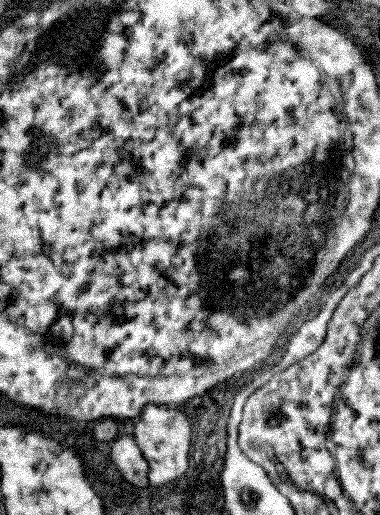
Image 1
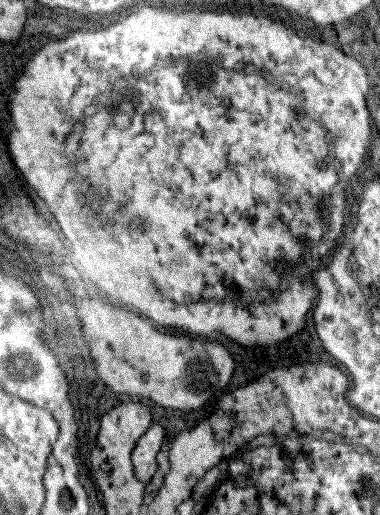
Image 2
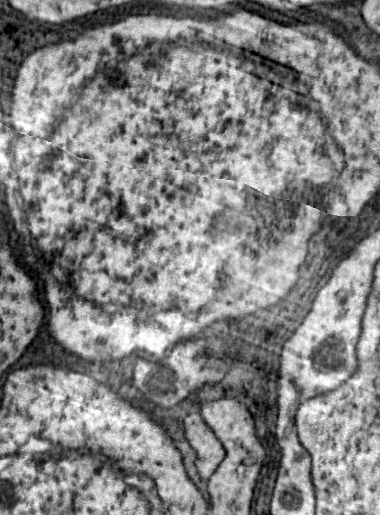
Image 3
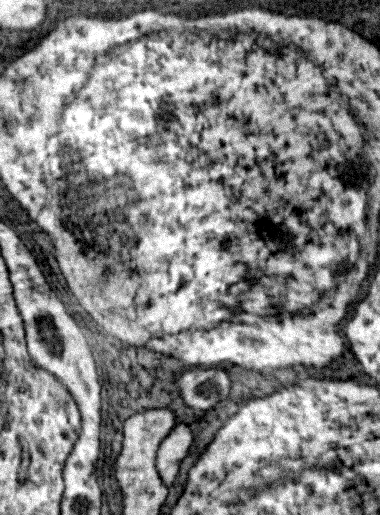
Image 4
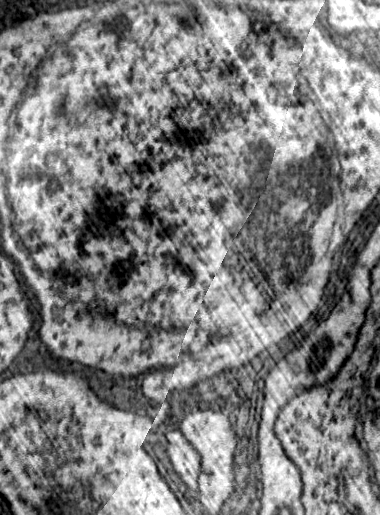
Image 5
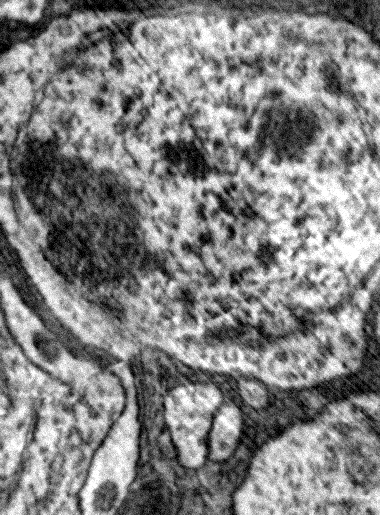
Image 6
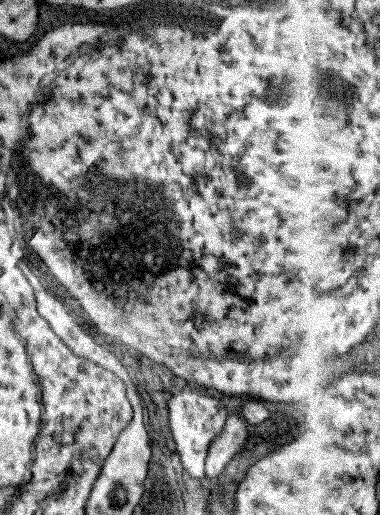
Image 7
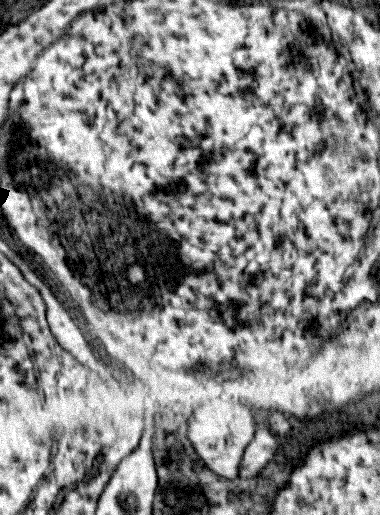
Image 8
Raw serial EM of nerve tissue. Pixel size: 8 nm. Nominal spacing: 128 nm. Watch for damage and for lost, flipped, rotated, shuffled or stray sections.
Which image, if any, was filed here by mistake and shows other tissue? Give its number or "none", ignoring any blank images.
none

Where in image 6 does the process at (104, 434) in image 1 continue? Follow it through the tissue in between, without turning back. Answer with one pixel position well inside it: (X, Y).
(253, 394)

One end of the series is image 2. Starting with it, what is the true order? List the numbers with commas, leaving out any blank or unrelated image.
2, 3, 4, 5, 6, 7, 8, 1

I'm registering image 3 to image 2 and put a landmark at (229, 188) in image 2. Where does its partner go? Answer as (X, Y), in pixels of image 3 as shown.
(137, 184)

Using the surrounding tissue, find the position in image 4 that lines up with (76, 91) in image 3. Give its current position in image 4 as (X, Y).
(312, 79)

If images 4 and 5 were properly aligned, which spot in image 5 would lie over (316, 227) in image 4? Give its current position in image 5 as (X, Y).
(73, 219)

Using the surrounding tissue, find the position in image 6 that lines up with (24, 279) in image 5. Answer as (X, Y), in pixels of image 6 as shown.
(363, 290)

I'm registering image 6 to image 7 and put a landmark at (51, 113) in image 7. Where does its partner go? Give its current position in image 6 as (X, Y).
(61, 87)

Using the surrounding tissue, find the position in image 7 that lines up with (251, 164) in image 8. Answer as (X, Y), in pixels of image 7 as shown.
(274, 165)

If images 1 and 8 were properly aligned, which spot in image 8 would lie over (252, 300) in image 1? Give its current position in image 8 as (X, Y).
(123, 300)

